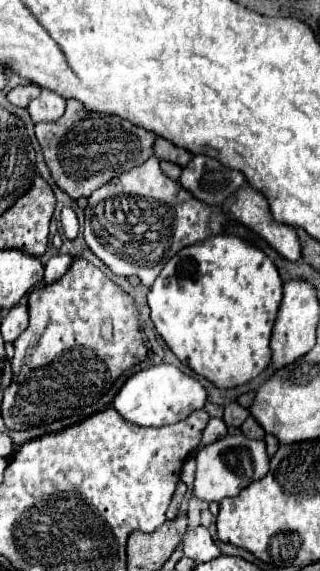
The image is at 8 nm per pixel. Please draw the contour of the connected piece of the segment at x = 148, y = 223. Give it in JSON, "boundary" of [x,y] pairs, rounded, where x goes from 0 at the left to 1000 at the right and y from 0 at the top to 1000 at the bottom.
{"boundary":[[[481,271],[306,327],[275,345],[263,380],[263,419],[288,443],[369,485],[431,482],[450,503],[475,503],[513,461],[569,433],[688,408],[694,391],[713,387],[688,363],[625,356],[556,317],[513,306]]]}

